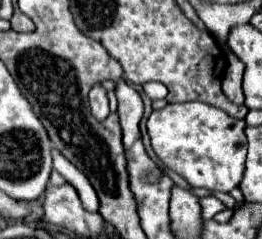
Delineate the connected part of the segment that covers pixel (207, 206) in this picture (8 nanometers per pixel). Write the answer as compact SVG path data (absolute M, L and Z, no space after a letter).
M207 196L207 198L199 198L199 204L201 204L201 216L205 220L213 218L217 212L223 210L223 204L215 198L215 196Z

